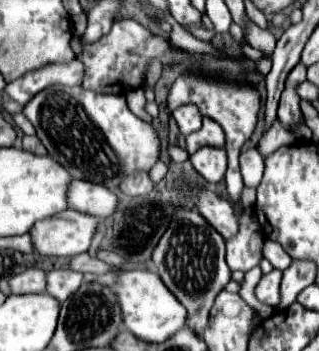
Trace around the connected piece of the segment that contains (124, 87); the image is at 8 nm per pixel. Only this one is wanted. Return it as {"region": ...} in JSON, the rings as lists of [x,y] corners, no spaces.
{"region":[[[117,19],[111,27],[111,31],[107,35],[103,35],[99,41],[95,43],[84,44],[82,40],[79,40],[82,45],[81,53],[75,57],[75,59],[83,63],[85,67],[85,75],[83,75],[83,89],[91,89],[91,91],[99,91],[99,93],[119,93],[119,95],[125,95],[133,89],[139,89],[141,83],[143,83],[143,75],[145,75],[145,67],[147,67],[147,61],[153,59],[153,57],[159,57],[161,63],[175,63],[179,59],[179,55],[169,47],[169,43],[159,37],[159,35],[153,35],[151,31],[147,31],[143,25],[139,25],[137,21],[133,19]]]}

